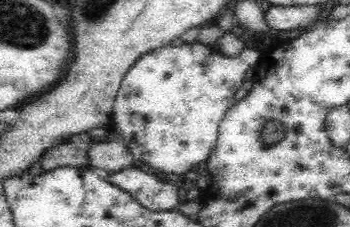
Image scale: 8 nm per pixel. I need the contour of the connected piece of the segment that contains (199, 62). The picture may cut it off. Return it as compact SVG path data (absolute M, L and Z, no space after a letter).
M198 42L198 51L188 44L170 47L170 44L145 53L125 73L114 102L111 127L118 131L124 144L136 160L144 161L152 169L162 173L188 173L194 167L207 161L217 145L219 126L225 113L236 103L234 93L242 86L248 69L258 63L262 50L250 51L245 47L237 56L226 57L214 53Z

